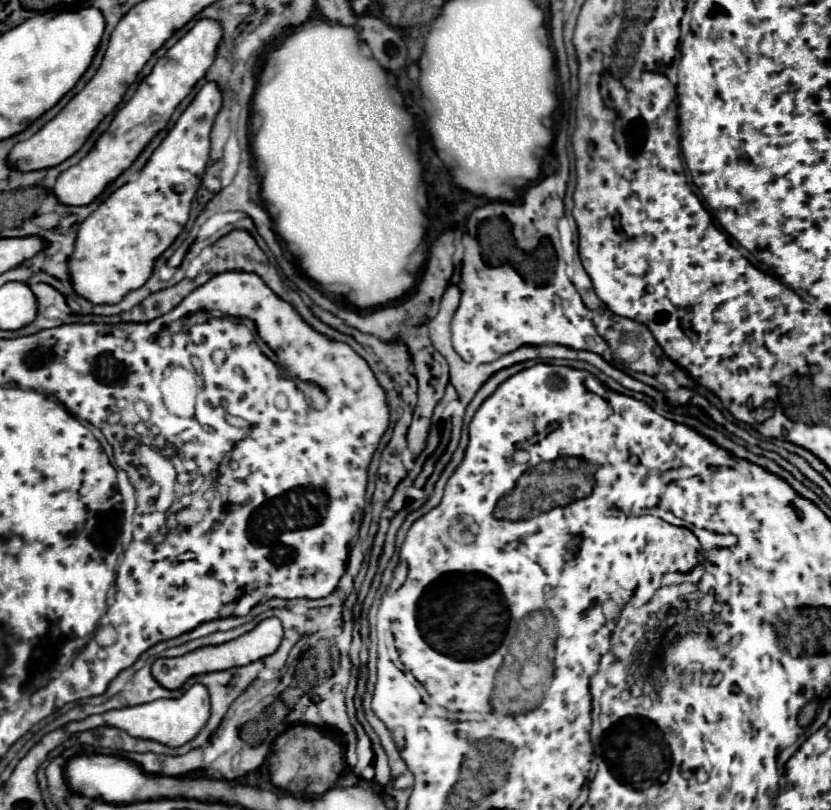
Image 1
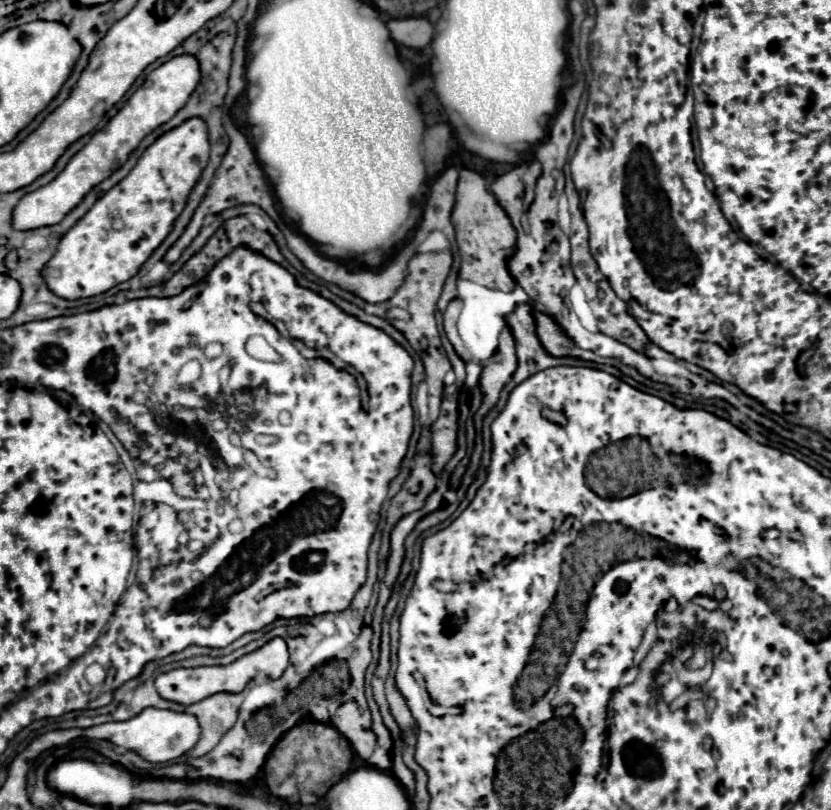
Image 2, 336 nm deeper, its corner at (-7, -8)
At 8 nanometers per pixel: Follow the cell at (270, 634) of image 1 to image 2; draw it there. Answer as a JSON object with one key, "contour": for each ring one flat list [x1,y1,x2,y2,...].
{"contour":[[272,638,262,648,238,658,228,666,198,666,198,668,176,668,156,678,156,690,164,700,178,704,192,704,216,692,242,692,244,686,258,674,264,672,270,678,280,678,288,666,288,648,282,638]]}

